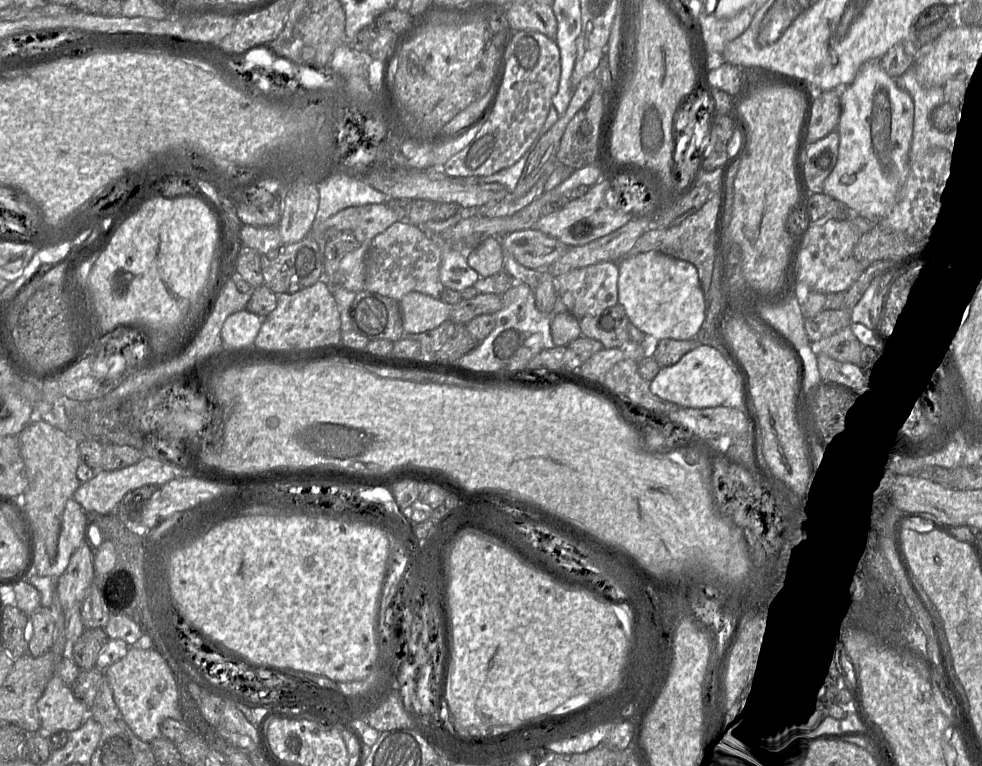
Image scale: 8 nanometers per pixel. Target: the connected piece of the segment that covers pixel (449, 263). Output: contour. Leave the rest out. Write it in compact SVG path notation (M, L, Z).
M468 246L445 248L439 269L440 281L444 287L461 292L481 278L467 263L468 254L473 249Z

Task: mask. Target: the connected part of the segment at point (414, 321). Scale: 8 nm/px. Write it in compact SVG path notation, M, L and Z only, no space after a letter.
M411 291L399 301L405 333L423 333L448 320L451 305L429 295Z

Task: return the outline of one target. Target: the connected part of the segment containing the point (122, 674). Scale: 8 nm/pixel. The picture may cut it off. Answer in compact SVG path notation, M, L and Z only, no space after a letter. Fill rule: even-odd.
M130 647L122 659L105 669L104 675L123 720L140 740L150 743L162 737L161 722L167 718L179 718L177 673L156 649Z

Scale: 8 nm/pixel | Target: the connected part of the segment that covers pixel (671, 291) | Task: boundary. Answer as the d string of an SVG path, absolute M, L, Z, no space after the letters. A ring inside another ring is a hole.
M648 251L623 258L618 266L618 304L623 307L630 323L647 336L648 343L663 339L688 340L697 336L705 320L705 298L693 264L659 251Z

